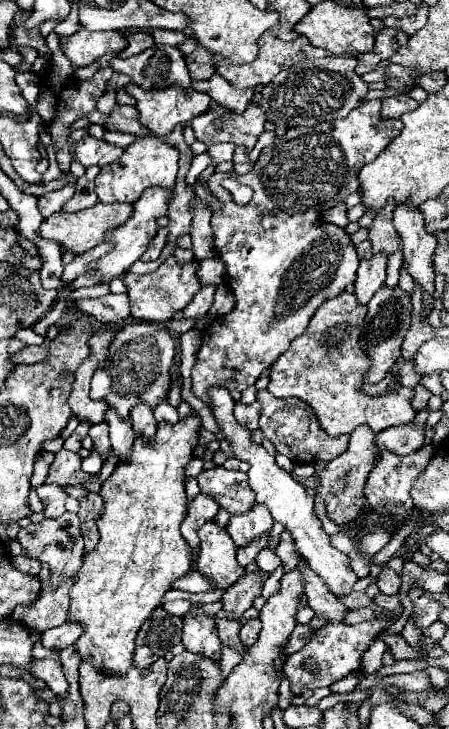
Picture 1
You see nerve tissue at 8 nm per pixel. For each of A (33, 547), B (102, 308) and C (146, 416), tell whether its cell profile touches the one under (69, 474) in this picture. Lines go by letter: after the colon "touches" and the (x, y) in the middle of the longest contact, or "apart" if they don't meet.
A: apart
B: apart
C: apart

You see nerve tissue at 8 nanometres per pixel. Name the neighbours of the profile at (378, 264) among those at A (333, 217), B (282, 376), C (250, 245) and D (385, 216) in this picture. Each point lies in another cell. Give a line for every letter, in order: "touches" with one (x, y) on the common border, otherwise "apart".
A: apart
B: touches (358, 301)
C: touches (356, 271)
D: touches (381, 252)

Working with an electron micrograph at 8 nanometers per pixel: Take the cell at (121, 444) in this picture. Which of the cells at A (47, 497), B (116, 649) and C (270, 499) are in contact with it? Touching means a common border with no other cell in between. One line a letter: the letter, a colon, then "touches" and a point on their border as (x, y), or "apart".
A: apart
B: touches (130, 453)
C: apart

